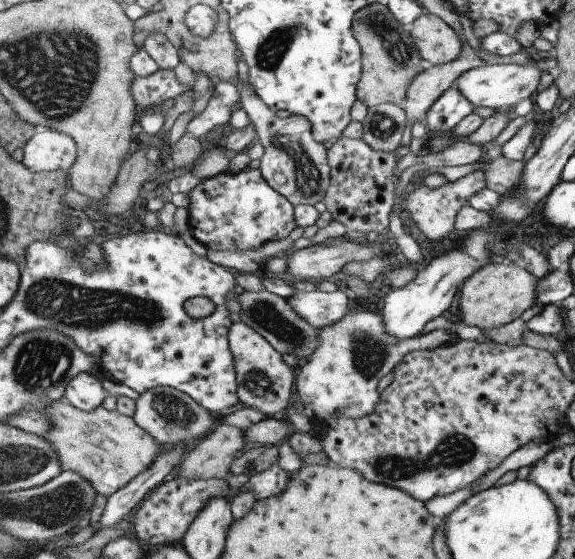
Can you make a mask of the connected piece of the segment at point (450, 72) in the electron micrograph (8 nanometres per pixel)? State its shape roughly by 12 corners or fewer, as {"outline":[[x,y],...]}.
{"outline":[[470,47],[454,62],[430,66],[410,84],[403,107],[425,121],[464,72],[487,65]]}

